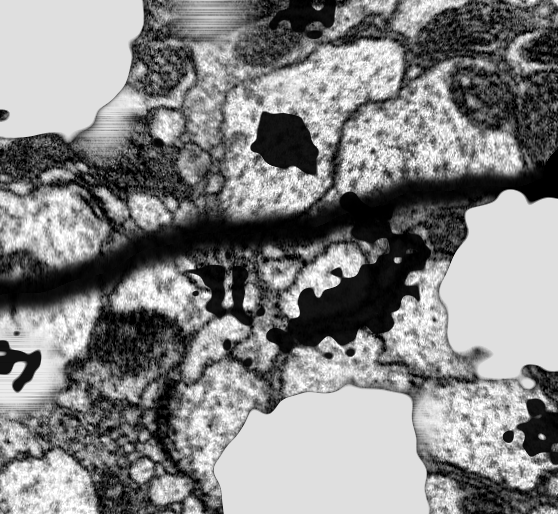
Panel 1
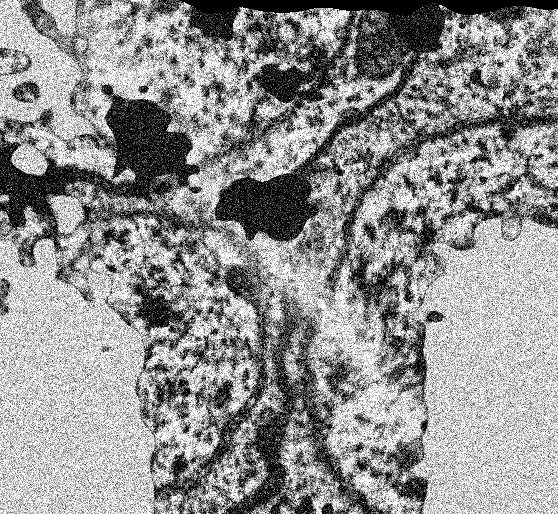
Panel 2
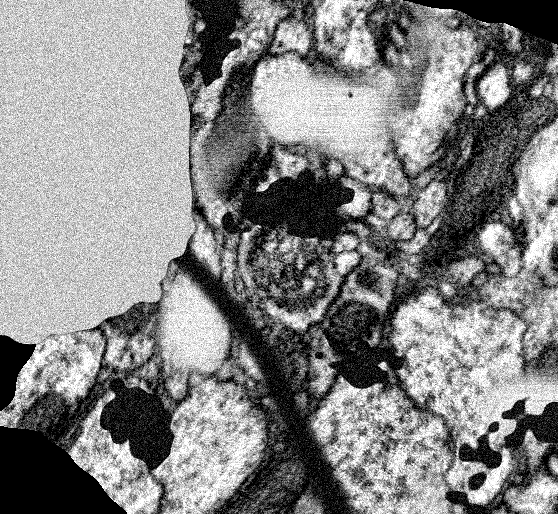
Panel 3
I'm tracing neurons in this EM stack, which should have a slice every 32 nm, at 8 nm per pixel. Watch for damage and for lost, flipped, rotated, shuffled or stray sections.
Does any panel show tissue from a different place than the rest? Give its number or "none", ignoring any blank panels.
2

